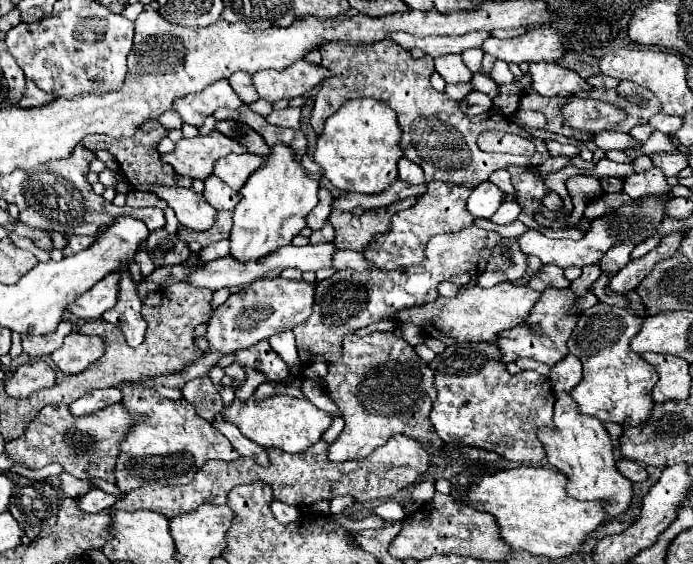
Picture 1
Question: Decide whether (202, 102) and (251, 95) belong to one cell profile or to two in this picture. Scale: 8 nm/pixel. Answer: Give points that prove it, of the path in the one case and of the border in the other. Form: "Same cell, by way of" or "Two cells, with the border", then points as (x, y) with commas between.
Two cells, with the border (228, 79), (229, 83), (231, 84), (231, 87), (235, 90), (235, 93), (237, 93), (237, 95), (239, 95), (239, 97), (244, 101), (244, 104)

